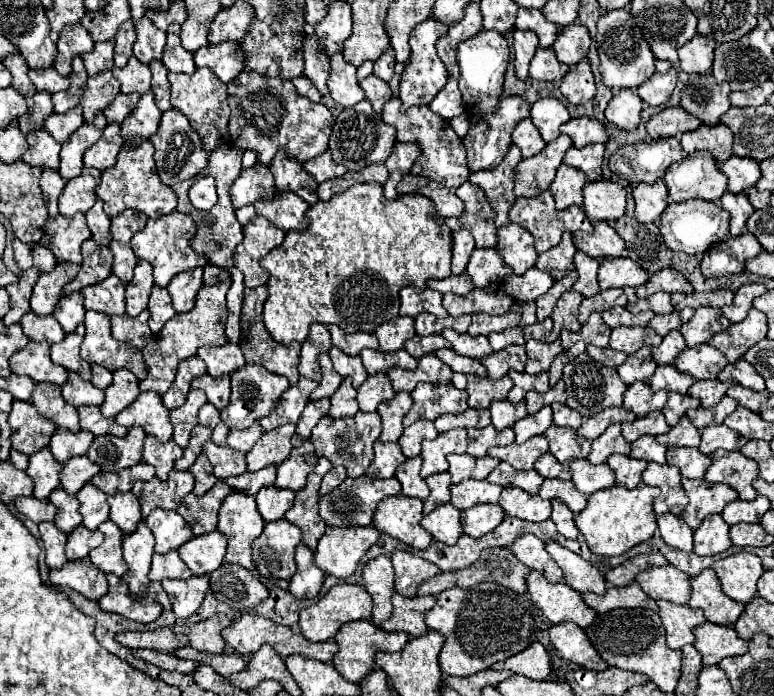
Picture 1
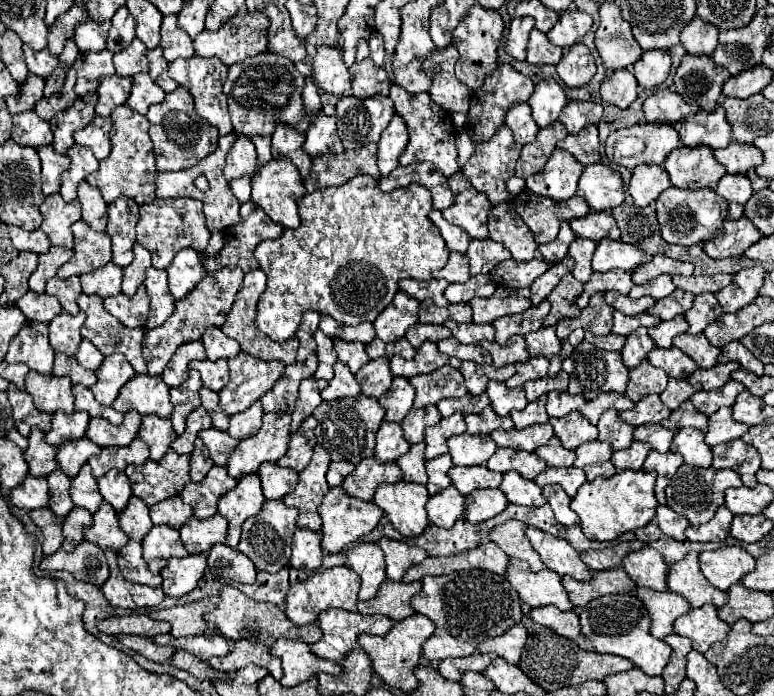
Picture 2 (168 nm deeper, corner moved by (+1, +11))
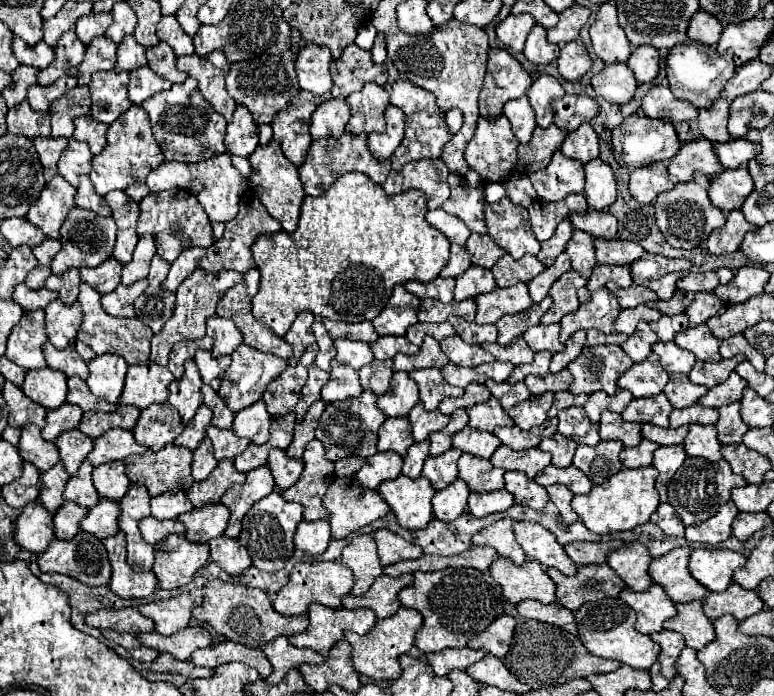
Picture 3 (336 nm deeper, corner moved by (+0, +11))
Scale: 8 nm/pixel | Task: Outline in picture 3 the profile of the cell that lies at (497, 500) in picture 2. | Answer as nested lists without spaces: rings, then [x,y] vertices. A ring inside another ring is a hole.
[[[504,488],[494,492],[476,492],[476,494],[472,492],[468,498],[468,510],[476,518],[484,518],[496,512],[506,512],[512,504],[514,504],[514,496]]]

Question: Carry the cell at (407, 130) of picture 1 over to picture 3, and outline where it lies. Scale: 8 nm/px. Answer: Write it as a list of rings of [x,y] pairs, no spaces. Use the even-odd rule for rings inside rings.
[[[398,80],[390,88],[390,104],[402,108],[404,114],[406,114],[404,142],[400,144],[400,148],[396,148],[396,152],[390,158],[392,170],[400,172],[406,162],[414,162],[414,160],[420,160],[420,158],[438,160],[442,156],[444,144],[452,138],[452,134],[450,134],[450,130],[446,126],[444,112],[440,108],[436,108],[436,104],[434,104],[434,94],[428,92],[428,90],[422,90],[420,86],[416,86],[416,84],[408,82],[408,80]]]

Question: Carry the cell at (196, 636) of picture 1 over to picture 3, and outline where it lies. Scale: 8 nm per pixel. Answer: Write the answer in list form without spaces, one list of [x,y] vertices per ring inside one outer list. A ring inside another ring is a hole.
[[[188,594],[170,598],[170,600],[162,600],[162,602],[148,602],[148,604],[138,606],[138,610],[146,618],[154,620],[156,632],[164,634],[164,636],[172,636],[172,634],[184,630],[190,624],[192,608],[194,608],[194,600]]]

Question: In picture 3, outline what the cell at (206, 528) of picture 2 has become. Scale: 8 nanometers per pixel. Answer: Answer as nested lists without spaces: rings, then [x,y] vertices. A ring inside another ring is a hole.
[[[208,504],[204,508],[194,508],[178,520],[186,526],[186,540],[196,544],[206,544],[214,538],[220,538],[228,524],[228,508],[218,504]]]

